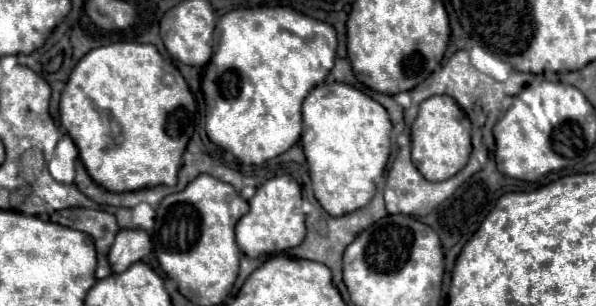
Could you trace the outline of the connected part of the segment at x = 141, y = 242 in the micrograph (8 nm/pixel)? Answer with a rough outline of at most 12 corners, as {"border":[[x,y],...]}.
{"border":[[120,229],[108,255],[112,273],[144,259],[144,229]]}

